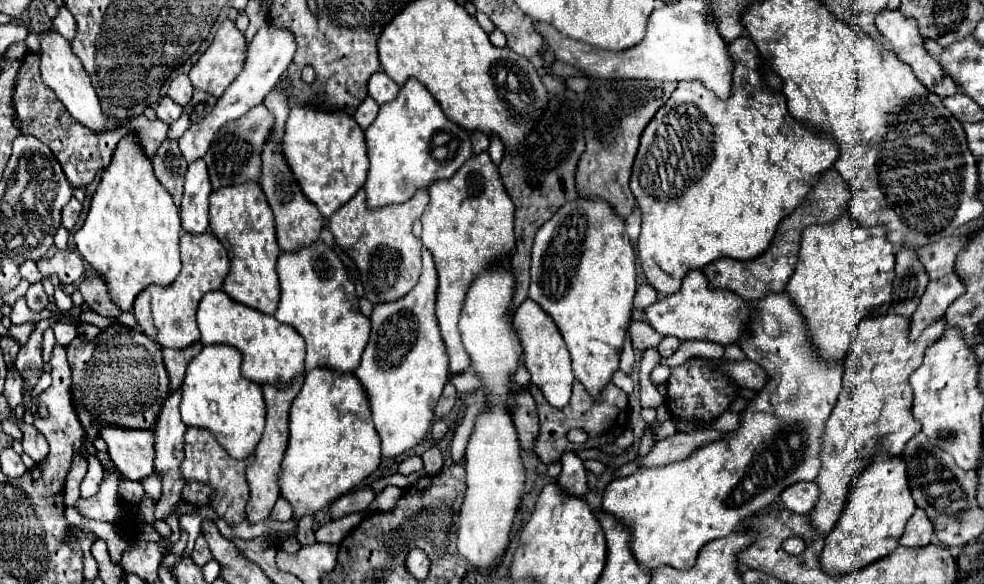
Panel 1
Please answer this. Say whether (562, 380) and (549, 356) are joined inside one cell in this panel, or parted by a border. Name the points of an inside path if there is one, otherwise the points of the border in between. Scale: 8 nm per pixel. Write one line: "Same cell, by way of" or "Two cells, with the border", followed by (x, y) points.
Same cell, by way of (563, 366)

